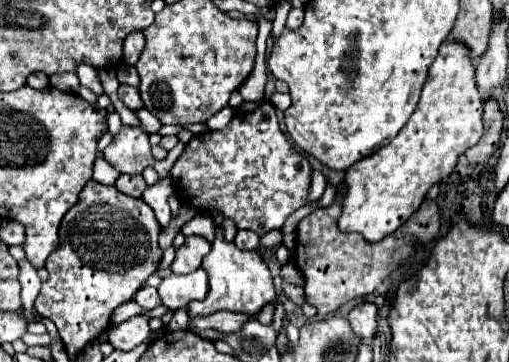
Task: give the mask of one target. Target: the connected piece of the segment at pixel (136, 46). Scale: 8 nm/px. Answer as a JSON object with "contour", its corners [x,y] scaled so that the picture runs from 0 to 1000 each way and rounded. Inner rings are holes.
{"contour":[[[261,88],[261,99],[253,99],[250,116],[246,116],[246,155],[242,155],[242,166],[253,182],[265,182],[273,155],[277,155],[277,144],[281,144],[281,127],[285,127],[281,88]]]}

